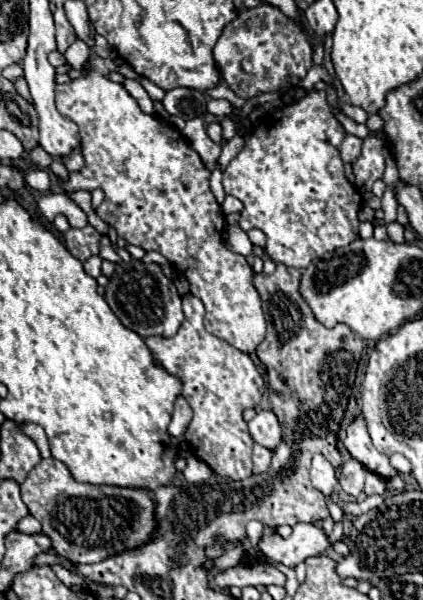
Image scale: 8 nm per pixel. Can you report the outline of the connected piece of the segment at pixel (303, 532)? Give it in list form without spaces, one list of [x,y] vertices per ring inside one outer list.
[[[297,523],[289,539],[281,539],[277,533],[261,537],[259,549],[269,563],[283,563],[287,567],[295,567],[307,557],[329,551],[331,541],[319,525]]]

